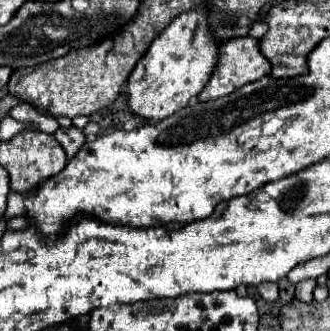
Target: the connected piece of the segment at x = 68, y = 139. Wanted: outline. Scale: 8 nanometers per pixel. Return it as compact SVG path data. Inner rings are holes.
M67 127L67 129L59 129L55 133L55 139L61 143L61 147L67 153L67 159L73 159L73 153L77 153L77 149L83 147L85 143L85 135L81 129L77 127Z

